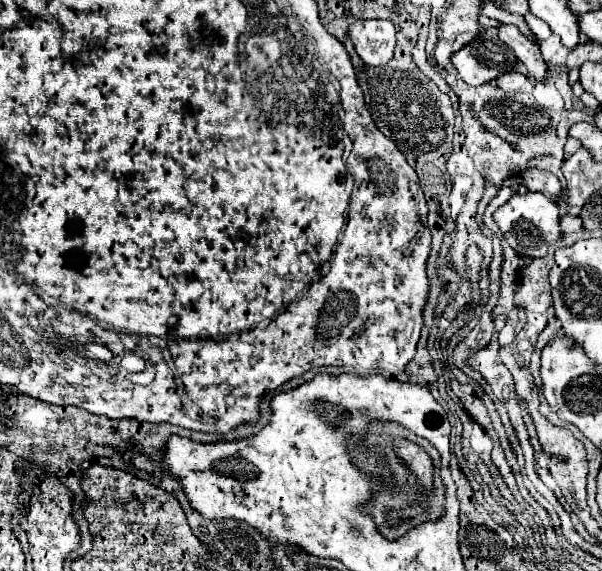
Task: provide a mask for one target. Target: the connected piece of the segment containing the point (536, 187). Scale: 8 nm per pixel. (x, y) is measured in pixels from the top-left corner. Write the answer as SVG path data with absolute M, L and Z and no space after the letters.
M526 169L518 173L522 185L526 185L530 191L540 191L550 199L558 199L562 195L562 185L556 175L540 169Z

